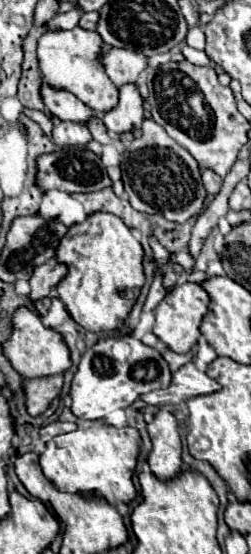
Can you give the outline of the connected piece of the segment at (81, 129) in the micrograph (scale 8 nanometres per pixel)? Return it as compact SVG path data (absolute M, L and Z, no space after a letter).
M61 121L55 125L53 129L53 143L57 143L59 147L65 147L65 145L77 145L77 147L85 147L89 141L91 141L91 133L85 125L81 123L67 123L67 121Z

